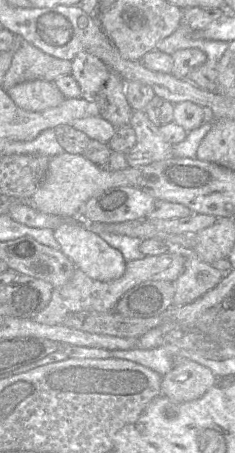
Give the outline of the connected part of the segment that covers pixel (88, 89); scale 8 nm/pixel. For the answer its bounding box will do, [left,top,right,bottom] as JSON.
[70,52,111,100]

